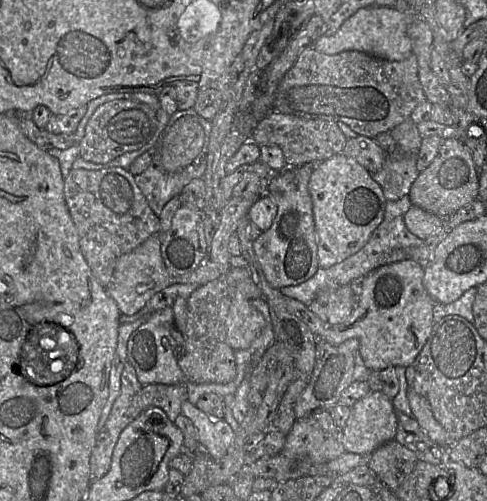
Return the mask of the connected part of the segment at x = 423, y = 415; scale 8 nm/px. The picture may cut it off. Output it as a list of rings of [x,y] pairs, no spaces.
[[[408,386],[407,397],[413,417],[418,422],[419,426],[426,432],[429,438],[438,445],[450,448],[456,441],[450,439],[447,431],[435,419],[429,401],[423,396],[417,394],[412,388]]]

